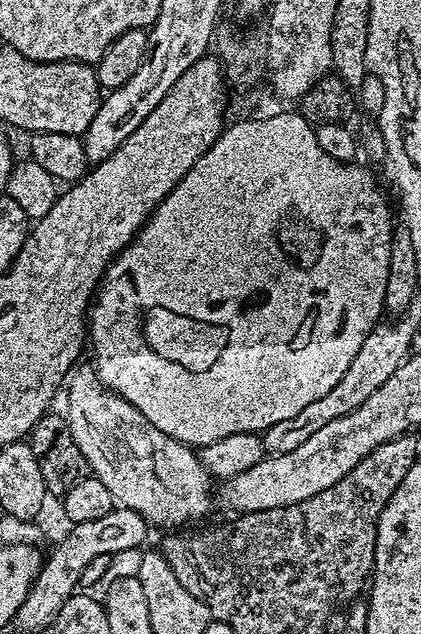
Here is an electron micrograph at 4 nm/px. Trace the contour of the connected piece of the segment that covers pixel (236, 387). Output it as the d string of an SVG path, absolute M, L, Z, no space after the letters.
M298 111L279 112L276 116L263 116L260 120L239 120L232 128L231 125L224 127L217 142L213 142L211 149L193 165L189 174L185 174L185 178L181 178L181 182L177 182L175 189L155 207L155 211L143 223L135 239L130 240L119 251L119 255L112 260L111 265L103 274L103 279L99 281L99 287L95 289L89 305L89 352L91 348L92 354L95 355L95 361L93 361L95 375L106 388L116 392L121 398L125 398L125 402L137 406L137 410L141 410L141 414L145 414L145 418L149 418L149 422L153 422L153 426L157 426L157 430L169 434L169 438L179 440L188 446L212 444L229 434L245 434L246 432L262 434L269 426L273 426L277 422L285 422L285 418L294 418L300 410L305 410L305 406L317 402L317 398L325 398L325 394L329 394L329 390L333 390L333 386L337 386L337 382L341 382L341 378L345 375L345 370L349 370L353 358L357 358L357 350L361 350L361 342L365 342L365 338L369 338L369 334L376 324L380 323L382 316L379 315L384 315L385 312L383 299L385 298L385 282L389 278L389 246L391 245L392 231L391 208L387 205L382 190L375 185L374 178L359 165L359 162L342 164L337 162L337 158L329 158L329 154L325 154L325 150L321 150L321 146L317 146L315 128L305 117L300 116Z

